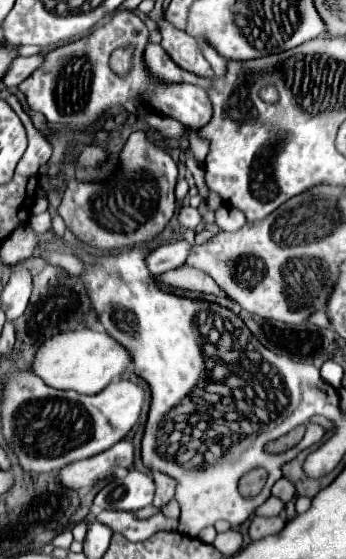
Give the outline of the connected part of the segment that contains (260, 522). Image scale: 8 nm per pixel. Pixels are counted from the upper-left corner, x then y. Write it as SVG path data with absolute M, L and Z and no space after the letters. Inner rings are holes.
M255 517L249 527L249 535L253 541L263 539L267 535L275 535L285 527L285 521L281 517Z

